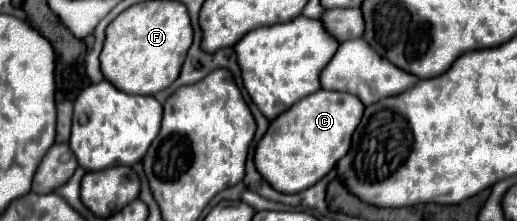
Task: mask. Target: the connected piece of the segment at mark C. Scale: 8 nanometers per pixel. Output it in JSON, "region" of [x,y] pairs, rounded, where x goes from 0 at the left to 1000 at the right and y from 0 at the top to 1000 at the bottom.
{"region":[[[615,407],[584,443],[569,489],[545,507],[526,543],[526,570],[495,661],[495,760],[530,860],[549,878],[573,878],[607,842],[627,805],[662,706],[677,679],[677,633],[692,543],[700,543],[704,471],[677,425]]]}

